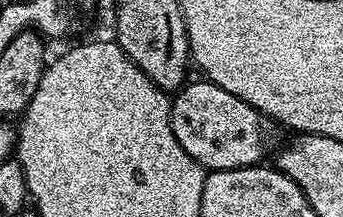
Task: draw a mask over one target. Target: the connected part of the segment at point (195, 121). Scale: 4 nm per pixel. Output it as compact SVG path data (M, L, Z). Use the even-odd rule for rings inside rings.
M206 79L188 80L174 94L171 103L171 126L177 143L181 143L187 154L207 171L260 164L264 160L263 148L267 145L263 124L264 118L253 106Z

